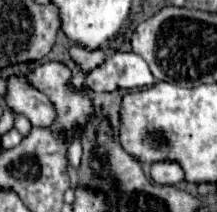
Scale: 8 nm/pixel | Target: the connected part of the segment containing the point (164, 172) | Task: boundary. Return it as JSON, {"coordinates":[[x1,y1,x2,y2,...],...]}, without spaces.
{"coordinates":[[160,162,160,164,152,164,150,176,156,184,178,184,184,180,184,172,178,164,174,162]]}

